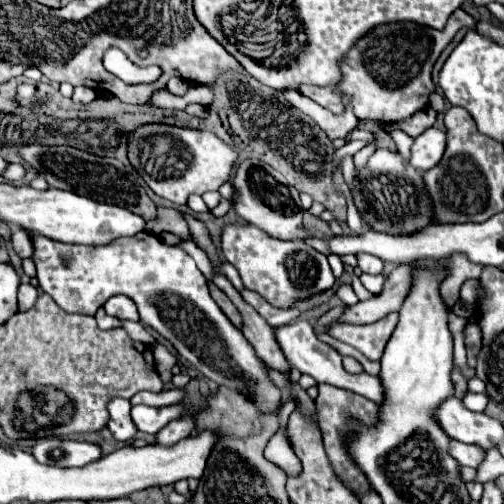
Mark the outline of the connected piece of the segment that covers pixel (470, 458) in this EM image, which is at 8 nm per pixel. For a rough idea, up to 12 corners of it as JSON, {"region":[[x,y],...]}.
{"region":[[452,442],[450,452],[462,466],[478,468],[486,452]]}

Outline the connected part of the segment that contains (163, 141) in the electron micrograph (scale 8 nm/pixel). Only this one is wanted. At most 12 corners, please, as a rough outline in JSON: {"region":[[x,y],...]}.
{"region":[[142,124],[130,164],[158,196],[218,190],[238,154],[208,130]]}

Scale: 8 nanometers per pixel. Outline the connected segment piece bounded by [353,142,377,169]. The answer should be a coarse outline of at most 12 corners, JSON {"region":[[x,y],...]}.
{"region":[[369,144],[354,154],[356,169],[367,166],[368,158],[377,148]]}

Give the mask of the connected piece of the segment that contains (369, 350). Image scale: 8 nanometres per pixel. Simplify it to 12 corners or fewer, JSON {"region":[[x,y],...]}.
{"region":[[398,312],[372,324],[336,322],[328,334],[380,360]]}

